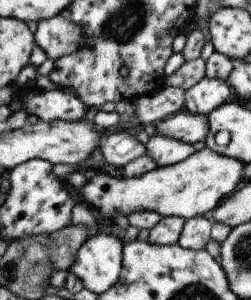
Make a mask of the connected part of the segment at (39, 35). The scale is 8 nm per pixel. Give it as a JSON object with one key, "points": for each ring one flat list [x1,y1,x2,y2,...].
{"points":[[61,16,38,21,32,37,45,58,52,59,52,61,64,55,70,55,79,48,86,47,88,43,82,29,70,19,64,19]]}

